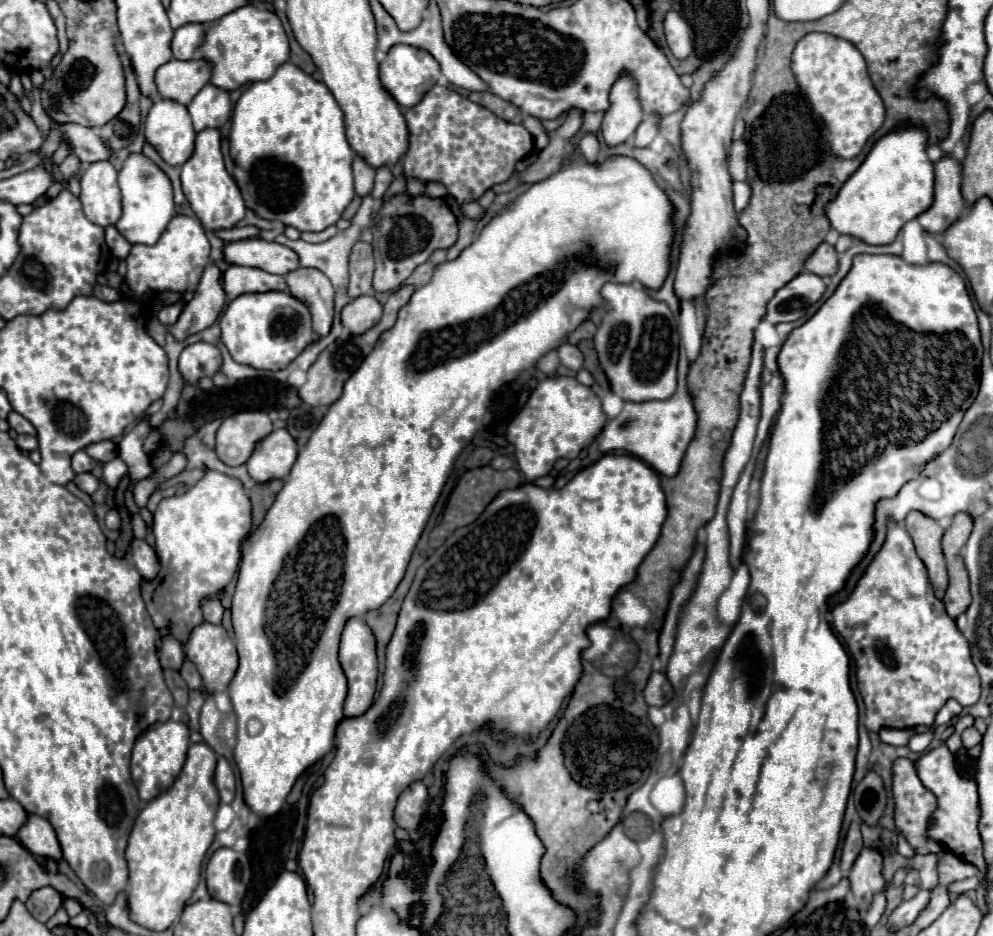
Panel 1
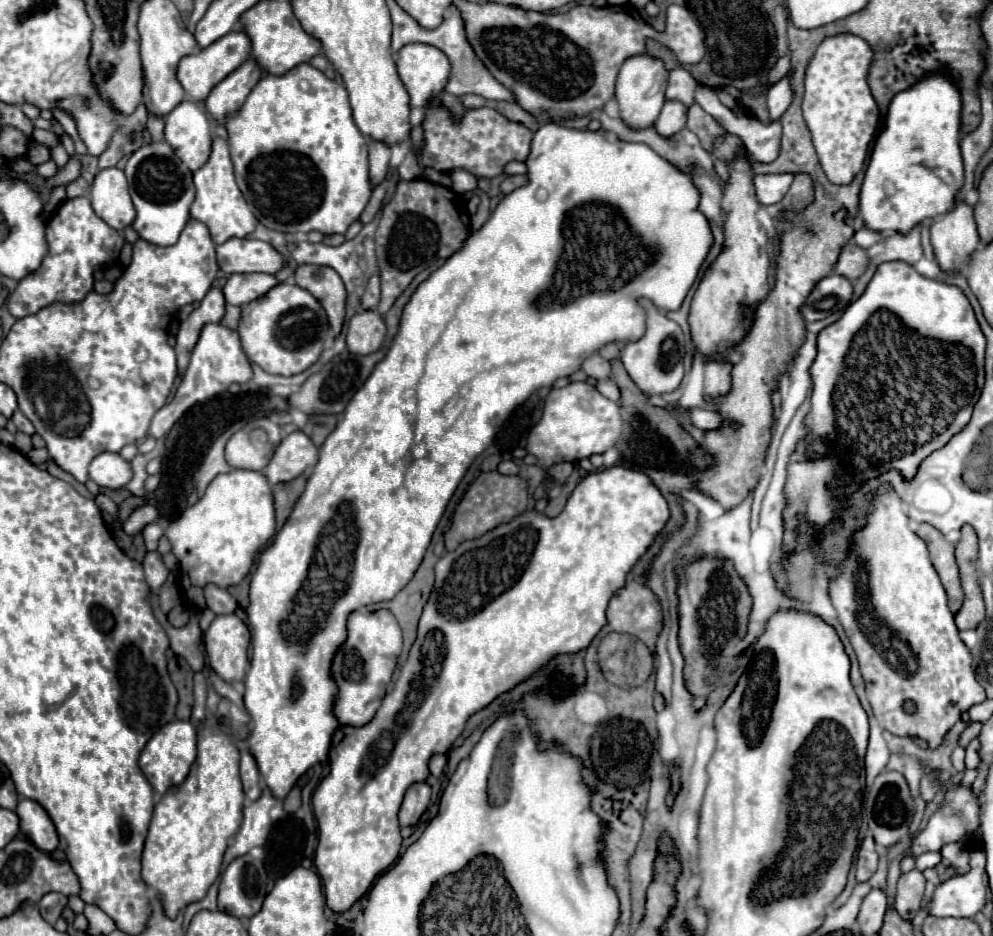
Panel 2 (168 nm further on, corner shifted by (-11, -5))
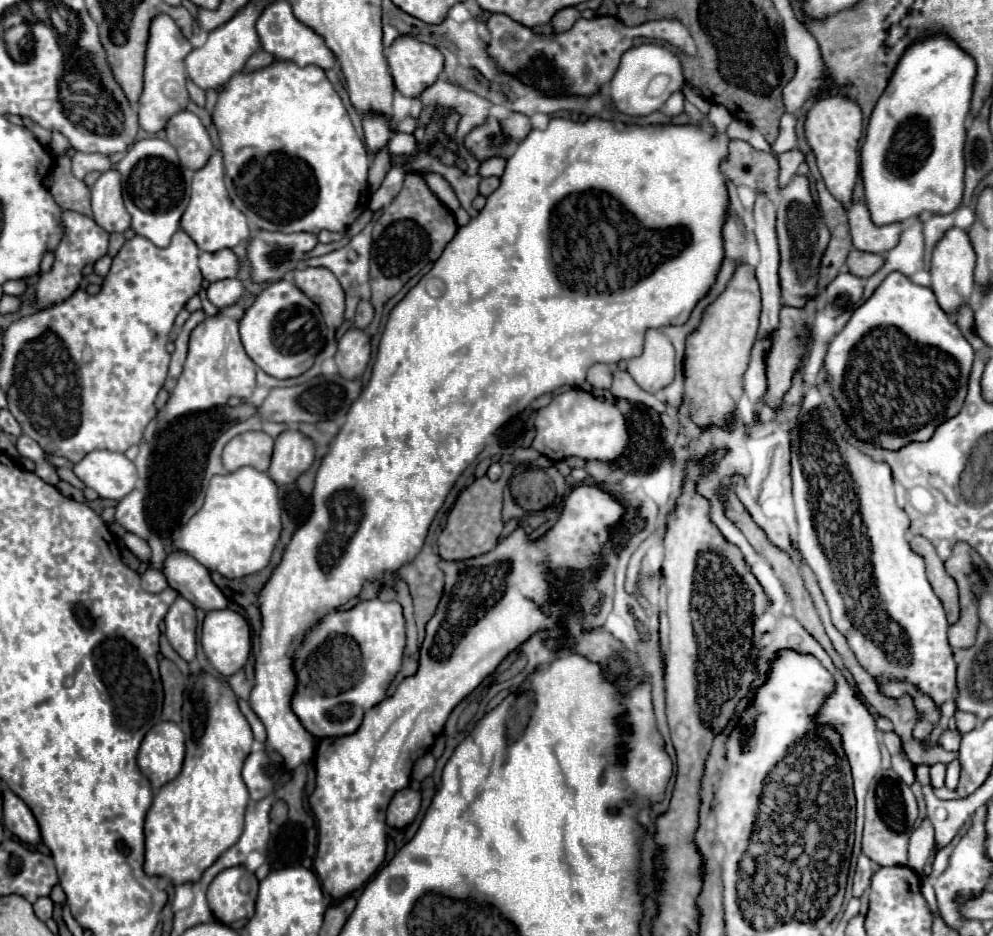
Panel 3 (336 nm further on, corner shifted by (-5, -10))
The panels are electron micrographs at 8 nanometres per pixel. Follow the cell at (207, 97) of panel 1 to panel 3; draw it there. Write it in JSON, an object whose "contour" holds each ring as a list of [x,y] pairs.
{"contour":[[[263,48],[261,50],[257,50],[249,60],[247,60],[247,64],[245,64],[245,68],[265,68],[267,64],[273,64],[273,54],[269,54],[269,52],[265,52]]]}

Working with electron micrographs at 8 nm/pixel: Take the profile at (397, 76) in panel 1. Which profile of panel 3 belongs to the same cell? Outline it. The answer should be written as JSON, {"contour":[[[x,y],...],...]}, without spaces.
{"contour":[[[401,36],[391,44],[387,64],[395,88],[403,96],[417,98],[443,70],[443,54],[435,46],[413,36]]]}

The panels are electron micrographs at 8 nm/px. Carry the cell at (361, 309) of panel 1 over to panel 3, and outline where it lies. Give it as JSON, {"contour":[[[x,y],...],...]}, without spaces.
{"contour":[[[351,328],[345,332],[345,336],[339,340],[339,348],[335,354],[335,364],[339,368],[339,374],[347,380],[359,378],[371,358],[371,344],[369,336],[363,330]]]}

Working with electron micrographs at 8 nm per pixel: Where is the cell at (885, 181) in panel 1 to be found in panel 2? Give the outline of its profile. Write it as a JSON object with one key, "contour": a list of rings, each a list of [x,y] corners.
{"contour":[[[937,71],[935,75],[927,75],[927,79],[923,79],[915,87],[901,91],[891,101],[885,119],[885,129],[879,133],[875,147],[871,151],[869,167],[865,171],[865,179],[859,195],[857,215],[867,229],[877,233],[897,231],[905,235],[921,221],[933,219],[951,209],[957,191],[963,185],[963,161],[959,151],[961,97],[959,97],[959,89],[949,79],[951,77],[945,71]]]}

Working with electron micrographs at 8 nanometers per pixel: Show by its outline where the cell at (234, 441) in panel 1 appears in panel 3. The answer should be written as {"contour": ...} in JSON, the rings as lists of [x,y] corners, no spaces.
{"contour":[[[245,432],[235,436],[223,450],[223,466],[235,472],[243,466],[267,470],[273,454],[273,438],[265,432]]]}

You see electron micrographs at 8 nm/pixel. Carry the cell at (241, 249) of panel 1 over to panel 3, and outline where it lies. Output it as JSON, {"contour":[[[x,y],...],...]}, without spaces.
{"contour":[[[229,248],[219,250],[219,252],[201,252],[199,254],[199,270],[207,282],[235,278],[237,268],[239,268],[237,256]]]}

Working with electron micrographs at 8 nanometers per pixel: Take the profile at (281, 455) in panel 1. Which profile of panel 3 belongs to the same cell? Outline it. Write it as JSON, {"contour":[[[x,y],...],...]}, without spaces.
{"contour":[[[285,430],[275,440],[275,452],[271,460],[271,468],[267,474],[277,484],[291,484],[315,460],[315,444],[311,438],[301,434],[299,430]]]}

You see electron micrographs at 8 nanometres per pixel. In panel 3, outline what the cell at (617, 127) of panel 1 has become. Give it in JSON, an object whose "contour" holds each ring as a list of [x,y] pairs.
{"contour":[[[641,44],[629,48],[623,54],[621,64],[611,80],[611,98],[619,112],[627,116],[647,116],[659,110],[673,92],[681,90],[683,82],[685,78],[683,78],[681,62],[675,52],[667,50],[661,44]]]}

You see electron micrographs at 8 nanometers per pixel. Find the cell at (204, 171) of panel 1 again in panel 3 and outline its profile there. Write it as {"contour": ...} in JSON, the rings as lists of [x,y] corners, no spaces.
{"contour":[[[219,150],[209,158],[207,166],[203,166],[201,170],[195,172],[191,202],[189,202],[187,210],[183,212],[179,224],[193,238],[197,248],[203,252],[217,252],[223,248],[235,248],[239,242],[243,242],[251,236],[245,214],[239,212],[227,196],[227,188],[223,182],[223,158],[221,158]]]}

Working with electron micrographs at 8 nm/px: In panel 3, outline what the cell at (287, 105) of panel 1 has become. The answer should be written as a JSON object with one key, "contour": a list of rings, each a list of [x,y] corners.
{"contour":[[[275,60],[255,72],[235,72],[219,92],[211,118],[221,142],[229,198],[255,228],[311,234],[319,234],[321,230],[345,232],[363,208],[367,208],[369,158],[343,100],[323,68],[313,64],[301,68],[295,62]]]}

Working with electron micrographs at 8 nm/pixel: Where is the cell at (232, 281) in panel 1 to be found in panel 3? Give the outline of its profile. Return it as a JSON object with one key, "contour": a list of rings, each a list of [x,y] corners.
{"contour":[[[235,278],[211,282],[209,288],[207,288],[207,298],[217,308],[225,308],[225,306],[235,304],[239,298],[243,298],[243,294],[245,294],[245,288]]]}

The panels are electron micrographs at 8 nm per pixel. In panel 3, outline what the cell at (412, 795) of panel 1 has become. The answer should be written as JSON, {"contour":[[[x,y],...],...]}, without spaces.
{"contour":[[[403,788],[395,792],[387,808],[387,824],[393,828],[405,828],[417,816],[419,804],[421,804],[421,794],[417,790]]]}

